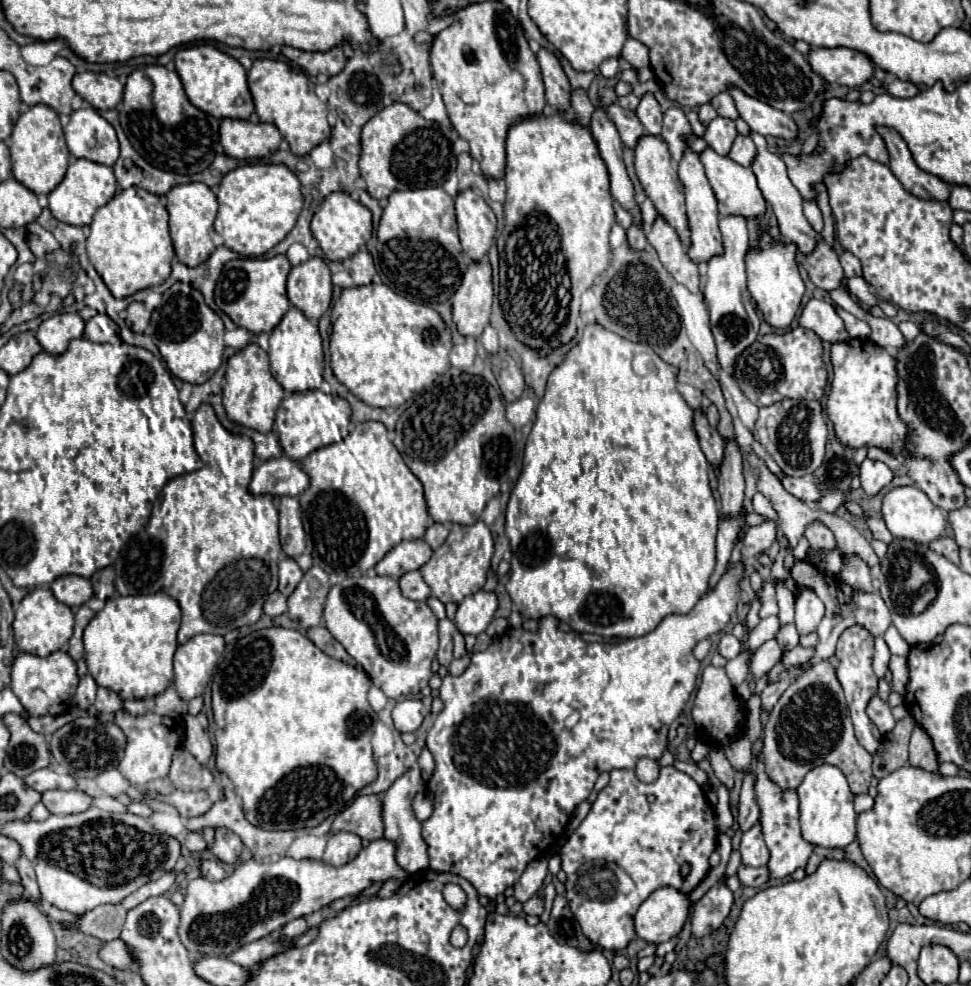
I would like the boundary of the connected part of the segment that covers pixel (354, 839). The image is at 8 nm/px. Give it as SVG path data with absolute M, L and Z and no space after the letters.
M335 833L327 837L327 847L325 847L325 855L323 855L323 863L333 865L333 867L341 867L345 863L349 863L351 859L357 857L357 853L361 851L361 839L353 833Z

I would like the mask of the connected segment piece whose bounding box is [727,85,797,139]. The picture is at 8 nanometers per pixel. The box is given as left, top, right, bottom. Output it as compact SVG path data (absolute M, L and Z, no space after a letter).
M729 85L727 93L735 99L735 107L737 107L739 115L747 121L747 125L753 131L757 131L761 135L797 139L797 125L793 123L793 119L787 113L777 111L771 105L757 101L755 97L749 97L735 85Z

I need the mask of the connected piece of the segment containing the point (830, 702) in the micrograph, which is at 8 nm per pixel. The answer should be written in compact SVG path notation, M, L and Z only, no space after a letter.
M821 661L817 665L813 665L811 669L807 669L793 685L789 685L789 689L781 695L781 699L777 701L777 705L771 711L771 717L765 725L765 733L763 733L763 757L765 757L765 771L769 775L769 779L773 779L777 785L781 785L783 789L797 789L797 785L803 781L805 773L821 763L831 763L837 765L847 781L851 791L857 793L867 793L869 783L871 783L871 761L873 755L863 749L859 745L859 741L855 739L853 733L853 723L849 721L849 709L843 697L843 689L837 681L835 675L835 667L829 661Z

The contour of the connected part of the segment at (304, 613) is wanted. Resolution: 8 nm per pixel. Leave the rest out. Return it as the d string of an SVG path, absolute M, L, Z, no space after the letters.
M311 567L297 589L287 599L289 619L297 621L303 629L321 625L325 597L329 593L329 575L321 567Z

